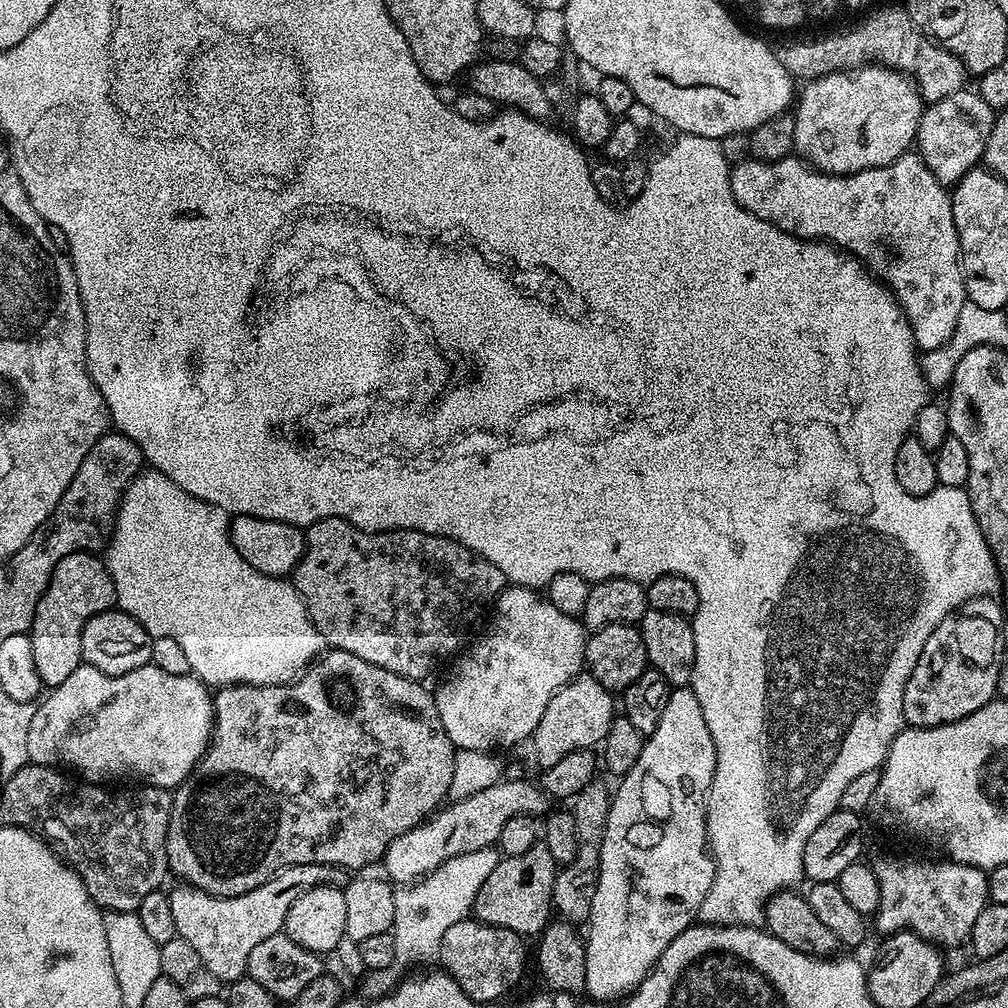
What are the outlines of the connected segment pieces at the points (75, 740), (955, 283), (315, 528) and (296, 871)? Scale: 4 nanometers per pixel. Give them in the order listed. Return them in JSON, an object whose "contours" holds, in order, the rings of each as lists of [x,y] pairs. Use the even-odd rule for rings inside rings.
{"contours":[[[[151,662],[121,676],[111,676],[102,670],[91,668],[86,663],[81,663],[80,668],[74,670],[74,674],[70,674],[70,678],[66,678],[66,682],[62,682],[58,687],[51,689],[47,695],[35,705],[36,713],[33,716],[33,721],[30,722],[29,737],[26,741],[29,761],[34,764],[63,766],[65,769],[73,768],[73,770],[68,770],[73,773],[81,772],[81,774],[76,774],[79,774],[88,782],[108,782],[104,780],[116,780],[119,776],[133,776],[136,782],[143,782],[153,788],[175,789],[190,775],[192,767],[204,757],[204,751],[208,749],[208,742],[212,739],[212,696],[209,689],[191,674],[186,676],[166,674],[166,670],[158,670]]],[[[909,150],[901,154],[892,164],[881,168],[867,168],[861,172],[851,172],[849,176],[834,176],[827,172],[819,171],[809,166],[805,161],[790,155],[778,162],[762,162],[751,158],[740,164],[731,165],[730,190],[734,190],[734,198],[750,214],[770,222],[778,230],[788,232],[792,236],[798,236],[801,240],[819,240],[831,244],[850,256],[855,256],[881,284],[885,285],[889,292],[896,298],[896,303],[904,311],[908,324],[912,327],[912,337],[916,340],[917,349],[924,352],[934,351],[938,347],[947,344],[954,334],[955,323],[958,322],[958,314],[962,311],[966,297],[964,294],[964,275],[960,269],[960,243],[958,242],[958,230],[954,226],[954,214],[952,213],[952,197],[949,189],[930,174],[930,170],[922,162],[919,152]]],[[[333,516],[308,525],[304,532],[304,553],[296,564],[294,583],[312,624],[324,635],[325,645],[419,681],[430,675],[447,656],[455,657],[461,651],[464,631],[506,587],[498,566],[486,562],[486,558],[448,536],[427,536],[409,528],[365,532],[349,520]]],[[[291,864],[290,867],[283,868],[276,873],[262,886],[241,896],[211,896],[196,888],[176,886],[180,888],[171,889],[168,897],[170,898],[170,911],[174,914],[176,934],[186,942],[190,942],[194,950],[198,950],[198,955],[202,958],[202,962],[206,962],[210,974],[214,974],[221,982],[231,982],[247,973],[250,950],[254,950],[258,942],[266,942],[266,938],[277,935],[283,929],[284,919],[294,898],[298,898],[311,888],[343,885],[345,880],[346,872],[342,868],[331,868],[325,864]]]]}

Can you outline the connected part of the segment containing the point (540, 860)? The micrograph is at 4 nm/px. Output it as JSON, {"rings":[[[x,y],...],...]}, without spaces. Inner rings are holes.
{"rings":[[[542,842],[526,850],[526,854],[504,856],[494,866],[490,878],[482,882],[482,890],[474,909],[475,919],[495,928],[517,932],[522,938],[539,937],[550,923],[548,912],[552,908],[552,891],[557,871],[556,859]]]}

